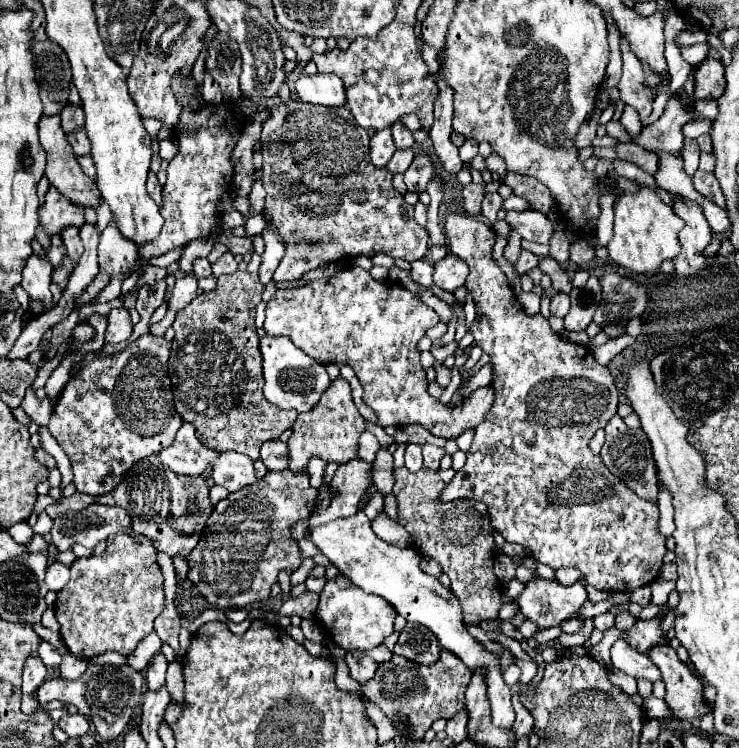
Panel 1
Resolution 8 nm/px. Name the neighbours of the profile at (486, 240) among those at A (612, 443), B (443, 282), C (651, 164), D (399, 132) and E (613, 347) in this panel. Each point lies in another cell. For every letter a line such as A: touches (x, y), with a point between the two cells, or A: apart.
A: touches (624, 482)
B: touches (464, 261)
C: apart
D: apart
E: touches (597, 360)

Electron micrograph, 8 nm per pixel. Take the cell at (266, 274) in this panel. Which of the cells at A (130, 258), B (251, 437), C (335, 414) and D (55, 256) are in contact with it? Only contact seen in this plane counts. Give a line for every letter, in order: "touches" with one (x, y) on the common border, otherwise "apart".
A: apart
B: touches (259, 281)
C: apart
D: apart

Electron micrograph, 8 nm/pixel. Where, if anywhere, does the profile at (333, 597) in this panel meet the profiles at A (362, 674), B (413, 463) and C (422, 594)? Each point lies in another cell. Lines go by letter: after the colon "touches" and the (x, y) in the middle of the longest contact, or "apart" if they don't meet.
A: touches (357, 650)
B: apart
C: touches (370, 593)

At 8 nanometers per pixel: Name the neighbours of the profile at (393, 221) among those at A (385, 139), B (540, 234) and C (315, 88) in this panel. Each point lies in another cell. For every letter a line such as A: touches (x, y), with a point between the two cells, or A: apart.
A: touches (369, 157)
B: apart
C: touches (321, 104)

